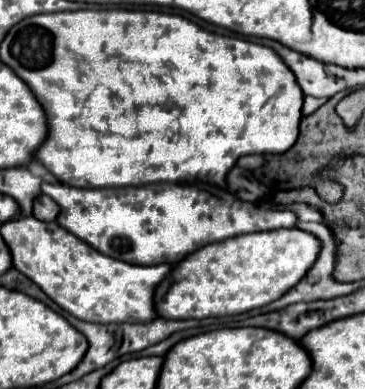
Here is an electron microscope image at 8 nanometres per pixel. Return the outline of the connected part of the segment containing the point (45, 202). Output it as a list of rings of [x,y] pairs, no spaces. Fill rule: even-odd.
[[[40,194],[34,200],[34,218],[42,222],[54,222],[56,216],[58,216],[58,206],[52,202],[52,198],[48,198],[46,194]]]

